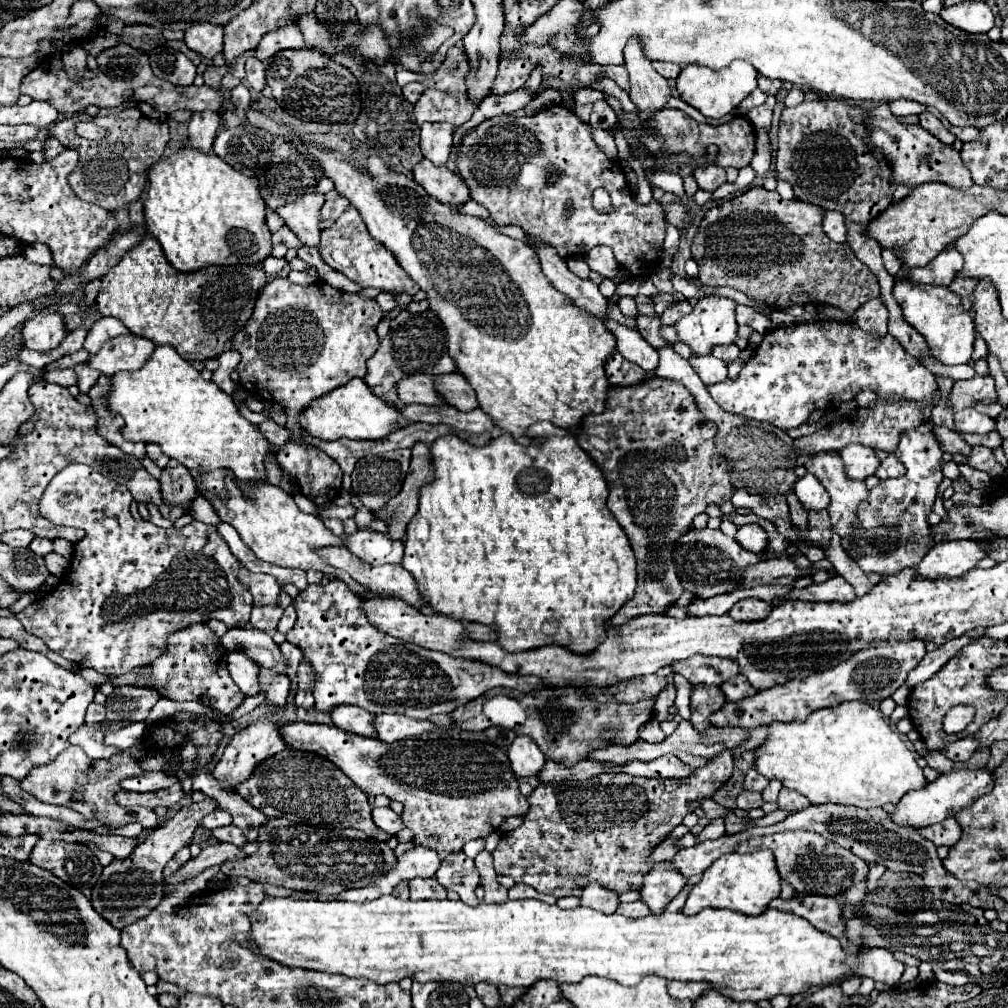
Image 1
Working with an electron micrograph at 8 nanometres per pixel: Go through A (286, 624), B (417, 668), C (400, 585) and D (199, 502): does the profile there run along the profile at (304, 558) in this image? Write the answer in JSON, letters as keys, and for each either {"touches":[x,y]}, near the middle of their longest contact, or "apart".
{"A":"apart","B":{"touches":[346,585]},"C":{"touches":[344,571]},"D":{"touches":[214,509]}}

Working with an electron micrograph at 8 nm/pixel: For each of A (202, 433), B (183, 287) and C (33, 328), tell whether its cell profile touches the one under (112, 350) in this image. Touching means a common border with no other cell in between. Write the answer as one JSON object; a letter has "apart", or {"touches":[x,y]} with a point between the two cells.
{"A":{"touches":[134,369]},"B":{"touches":[143,337]},"C":"apart"}

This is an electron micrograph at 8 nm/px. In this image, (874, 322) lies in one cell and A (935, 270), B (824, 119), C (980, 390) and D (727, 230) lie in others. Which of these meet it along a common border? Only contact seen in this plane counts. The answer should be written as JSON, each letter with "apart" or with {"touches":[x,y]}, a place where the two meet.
{"A":"apart","B":{"touches":[887,312]},"C":"apart","D":{"touches":[864,303]}}

